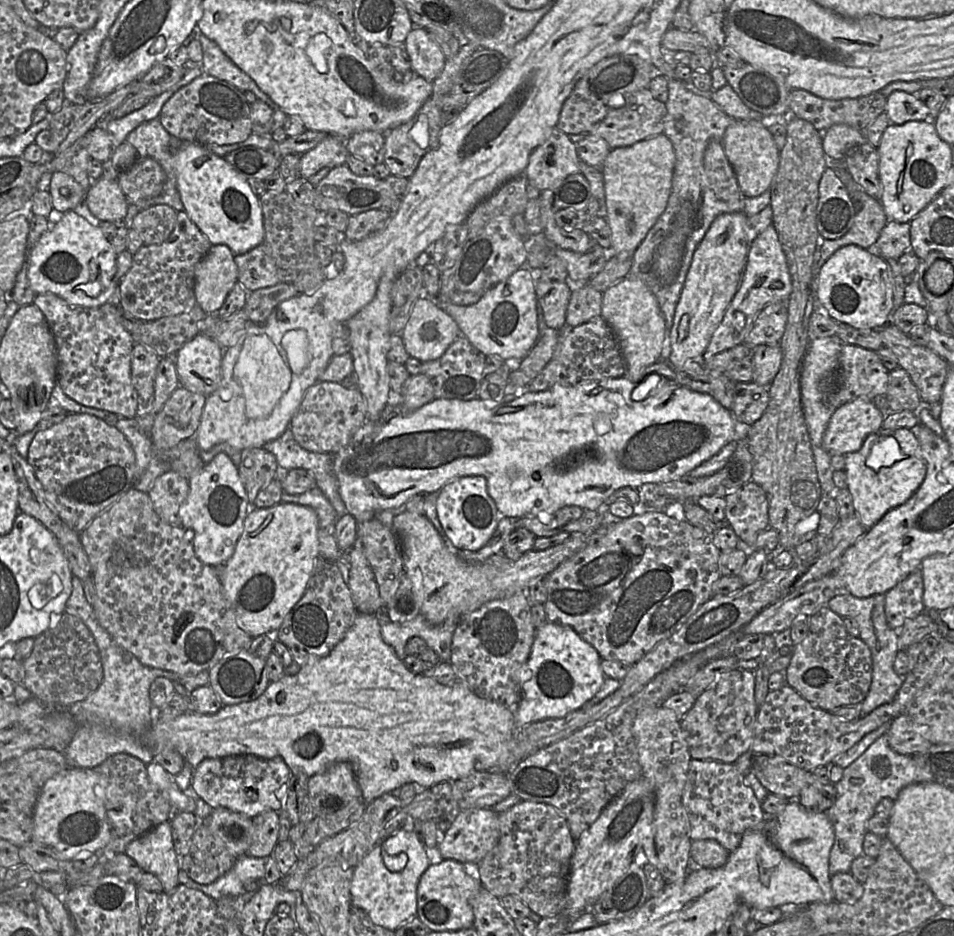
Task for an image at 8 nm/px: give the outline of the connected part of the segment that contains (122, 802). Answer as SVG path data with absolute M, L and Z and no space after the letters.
M121 753L109 757L98 767L91 768L96 769L105 780L105 809L111 825L111 838L105 849L101 852L103 855L124 853L131 841L162 822L171 821L174 809L170 804L169 796L167 792L161 791L149 780L146 767L147 765L140 759Z

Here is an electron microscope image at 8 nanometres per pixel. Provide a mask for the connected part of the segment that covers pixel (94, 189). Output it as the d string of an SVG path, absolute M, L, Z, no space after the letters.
M100 177L92 180L92 186L86 194L86 204L90 212L100 221L111 222L118 226L123 224L127 214L128 201L118 181Z

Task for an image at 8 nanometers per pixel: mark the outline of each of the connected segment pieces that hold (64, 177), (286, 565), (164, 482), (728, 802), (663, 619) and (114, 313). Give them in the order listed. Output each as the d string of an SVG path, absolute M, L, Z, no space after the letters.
M64 172L52 173L46 189L51 195L53 208L62 213L72 211L84 202L82 187Z
M281 502L267 508L249 509L235 551L225 563L224 592L233 606L239 626L251 637L278 630L285 616L303 596L319 555L319 522L308 506Z
M173 470L158 476L148 492L155 512L172 526L181 525L179 509L188 493L188 480Z
M691 760L683 805L689 818L691 840L716 840L729 852L739 847L747 830L761 829L765 816L761 802L745 783L745 776L737 770L735 764L714 760Z
M648 510L628 518L619 518L608 513L605 522L592 532L588 544L581 551L563 561L555 570L543 577L547 589L547 599L543 605L548 622L571 627L582 639L597 650L602 659L617 660L632 666L658 643L674 634L711 598L712 587L721 577L719 570L720 554L721 550L716 545L714 533L709 533L692 525L683 519L679 512L674 515L667 515L664 510Z
M38 294L33 304L43 313L56 343L57 382L63 392L79 404L109 411L120 417L136 418L140 397L131 377L134 339L120 321L118 305L110 301L100 307L73 305L54 294Z

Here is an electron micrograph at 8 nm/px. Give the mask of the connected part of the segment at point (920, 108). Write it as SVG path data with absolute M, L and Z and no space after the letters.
M893 91L886 98L885 113L889 122L897 125L931 119L926 105L915 94L904 91Z

